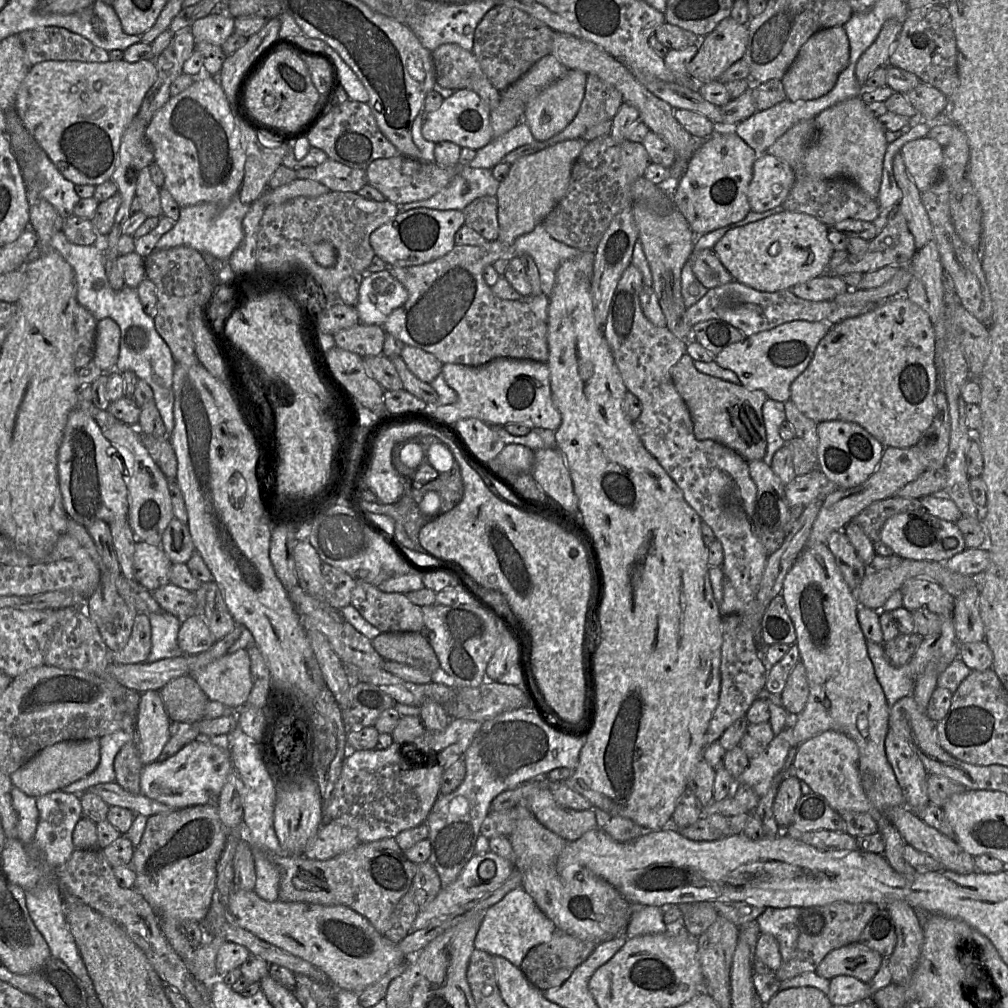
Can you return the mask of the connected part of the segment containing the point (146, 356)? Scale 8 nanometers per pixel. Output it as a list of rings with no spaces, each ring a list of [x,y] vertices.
[[[59,231],[53,235],[51,246],[73,268],[78,303],[86,308],[97,321],[111,318],[118,324],[121,337],[119,356],[114,370],[120,373],[132,371],[138,379],[144,380],[151,387],[155,405],[164,423],[166,434],[169,436],[174,429],[172,383],[175,361],[170,348],[158,334],[153,317],[145,313],[137,289],[125,285],[123,289],[116,291],[110,286],[98,243],[88,246],[75,245],[67,240],[62,231]]]

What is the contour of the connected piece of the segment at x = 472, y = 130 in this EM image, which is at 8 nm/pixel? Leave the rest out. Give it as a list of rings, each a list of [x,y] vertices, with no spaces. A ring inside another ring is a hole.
[[[456,90],[450,97],[443,100],[439,108],[429,113],[424,112],[421,133],[426,140],[434,143],[449,141],[461,148],[477,151],[493,139],[490,110],[474,91]]]

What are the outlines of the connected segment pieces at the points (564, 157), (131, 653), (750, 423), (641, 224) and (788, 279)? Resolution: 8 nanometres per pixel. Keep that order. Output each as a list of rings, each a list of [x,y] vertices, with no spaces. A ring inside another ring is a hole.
[[[566,140],[517,159],[510,165],[507,176],[499,183],[496,193],[498,201],[498,240],[512,245],[516,239],[542,224],[545,217],[564,197],[572,167],[587,141]]]
[[[138,613],[134,619],[131,635],[125,647],[112,652],[112,662],[137,664],[146,662],[151,650],[151,625],[148,615]]]
[[[687,353],[671,369],[671,378],[691,414],[698,440],[713,440],[739,453],[745,460],[763,460],[767,450],[762,407],[768,398],[762,390],[750,390],[699,372]]]
[[[633,205],[633,216],[645,256],[652,273],[652,288],[666,318],[666,327],[680,340],[694,341],[693,330],[687,318],[687,308],[681,294],[681,273],[689,261],[696,241],[688,221],[676,208],[668,215],[658,215],[645,205]]]
[[[782,211],[727,231],[713,251],[733,278],[764,292],[789,289],[828,271],[834,251],[828,239],[829,227],[812,215]]]

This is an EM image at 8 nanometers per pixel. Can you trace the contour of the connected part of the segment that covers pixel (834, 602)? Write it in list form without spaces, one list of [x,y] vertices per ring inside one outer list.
[[[826,543],[805,547],[787,573],[781,594],[796,630],[801,661],[804,663],[809,685],[809,695],[804,710],[797,715],[787,715],[787,727],[793,728],[789,744],[798,747],[808,739],[833,730],[852,738],[859,748],[858,770],[864,790],[880,811],[895,806],[907,806],[902,789],[885,751],[885,738],[889,731],[889,705],[875,675],[868,655],[867,639],[863,634],[857,612],[861,606],[848,586]]]

